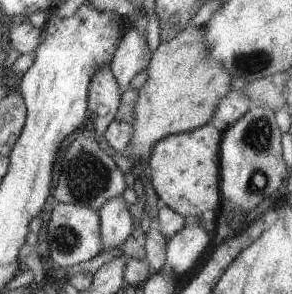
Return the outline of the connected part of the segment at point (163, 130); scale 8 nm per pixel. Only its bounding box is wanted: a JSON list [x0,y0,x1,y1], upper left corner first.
[124,26,232,166]

